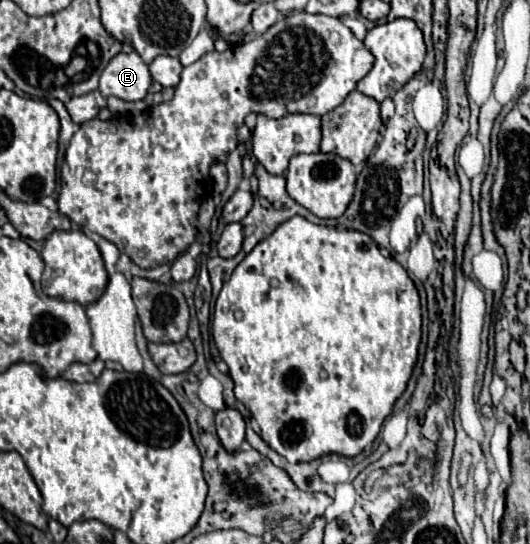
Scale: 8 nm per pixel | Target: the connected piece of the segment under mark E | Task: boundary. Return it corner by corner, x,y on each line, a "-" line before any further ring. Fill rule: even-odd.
136,52
116,54
100,76
100,92
104,98
116,96
120,100
136,102
148,94
152,76
148,66

